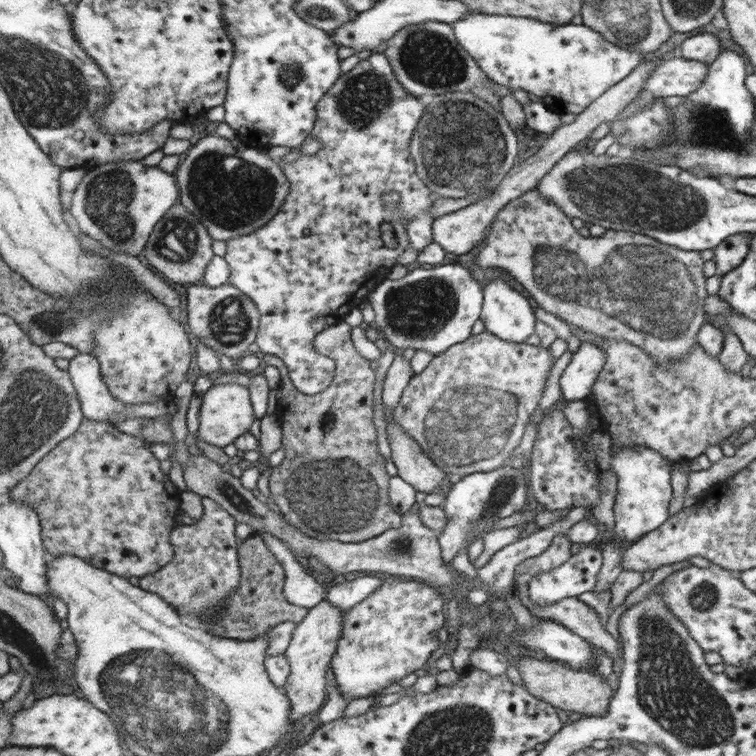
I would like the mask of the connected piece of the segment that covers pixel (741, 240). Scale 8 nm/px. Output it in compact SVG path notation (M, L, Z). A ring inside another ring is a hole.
M737 233L728 236L719 246L714 248L712 261L719 275L723 276L733 270L747 254L750 245L750 233Z

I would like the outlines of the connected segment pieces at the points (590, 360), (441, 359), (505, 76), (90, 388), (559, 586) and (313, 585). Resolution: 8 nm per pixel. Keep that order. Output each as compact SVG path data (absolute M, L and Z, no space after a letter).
M580 342L559 377L561 396L565 401L578 401L591 392L601 367L605 364L603 349L595 343Z
M484 330L463 343L452 344L447 351L437 354L421 372L412 374L393 407L392 420L419 445L435 466L453 479L489 472L507 464L519 469L523 467L524 460L513 452L523 434L521 429L543 394L553 363L555 361L548 348L513 344Z
M470 12L450 26L455 40L475 61L484 77L497 85L521 89L541 98L541 104L556 111L559 116L585 111L600 95L627 78L643 60L639 51L630 51L621 47L621 44L614 45L581 23L552 25L525 17Z
M80 353L75 359L70 361L68 371L72 375L72 380L75 381L77 392L81 404L83 404L84 416L89 417L94 421L109 421L111 423L119 419L126 418L157 418L157 416L168 416L175 414L177 406L167 404L167 402L156 402L149 404L127 404L117 400L109 390L108 384L103 380L102 366L99 359L91 353Z
M582 545L568 563L561 564L551 572L543 572L529 582L529 601L538 606L547 606L590 592L595 587L602 563L600 548Z
M259 532L258 534L284 572L286 578L284 596L288 600L288 604L311 608L324 600L325 589L315 577L296 562L285 544L267 532Z

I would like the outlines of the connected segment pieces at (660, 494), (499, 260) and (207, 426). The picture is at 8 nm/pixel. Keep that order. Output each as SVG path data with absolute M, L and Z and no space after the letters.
M621 447L610 454L611 462L609 462L609 470L615 473L616 494L614 496L614 503L612 506L612 513L614 516L613 533L625 545L636 541L649 531L655 531L657 527L665 523L667 518L667 502L671 498L671 486L669 486L669 470L667 470L667 462L665 457L660 453L643 447Z
M533 189L528 191L525 195L518 196L509 203L505 204L505 207L501 209L500 213L493 220L493 225L489 229L489 236L486 236L485 245L480 247L478 254L475 255L475 264L481 266L481 268L501 268L505 270L507 274L510 274L527 292L532 296L535 302L547 310L549 313L558 316L568 324L579 326L586 330L586 332L593 332L601 334L601 336L609 336L609 338L625 338L629 340L631 344L641 344L641 348L645 348L645 352L648 352L652 358L656 358L656 364L664 364L668 366L671 361L677 361L681 357L685 357L689 353L692 344L695 341L696 332L698 328L703 324L703 306L704 300L707 296L705 291L705 277L701 271L702 260L699 256L699 251L686 251L685 249L678 249L663 244L661 241L655 240L653 237L643 236L638 232L629 232L624 230L606 229L601 236L583 238L577 234L577 230L569 224L570 218L564 215L556 204L545 198L539 191Z
M225 383L209 387L202 395L196 437L199 442L207 442L222 448L234 443L237 438L248 432L249 426L256 418L252 411L248 387L238 383Z

